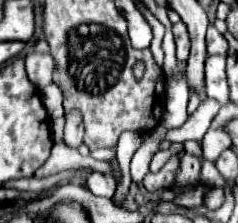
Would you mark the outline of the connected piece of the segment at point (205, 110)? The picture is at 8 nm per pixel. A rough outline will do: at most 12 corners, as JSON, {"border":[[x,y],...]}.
{"border":[[209,98],[181,128],[167,130],[163,144],[201,142],[221,106]]}

